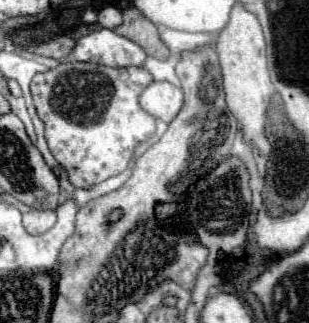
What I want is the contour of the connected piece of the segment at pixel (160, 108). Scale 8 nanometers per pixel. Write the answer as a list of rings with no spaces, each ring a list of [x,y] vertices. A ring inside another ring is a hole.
[[[155,81],[141,93],[139,103],[155,119],[169,123],[183,105],[183,91],[171,83]]]

